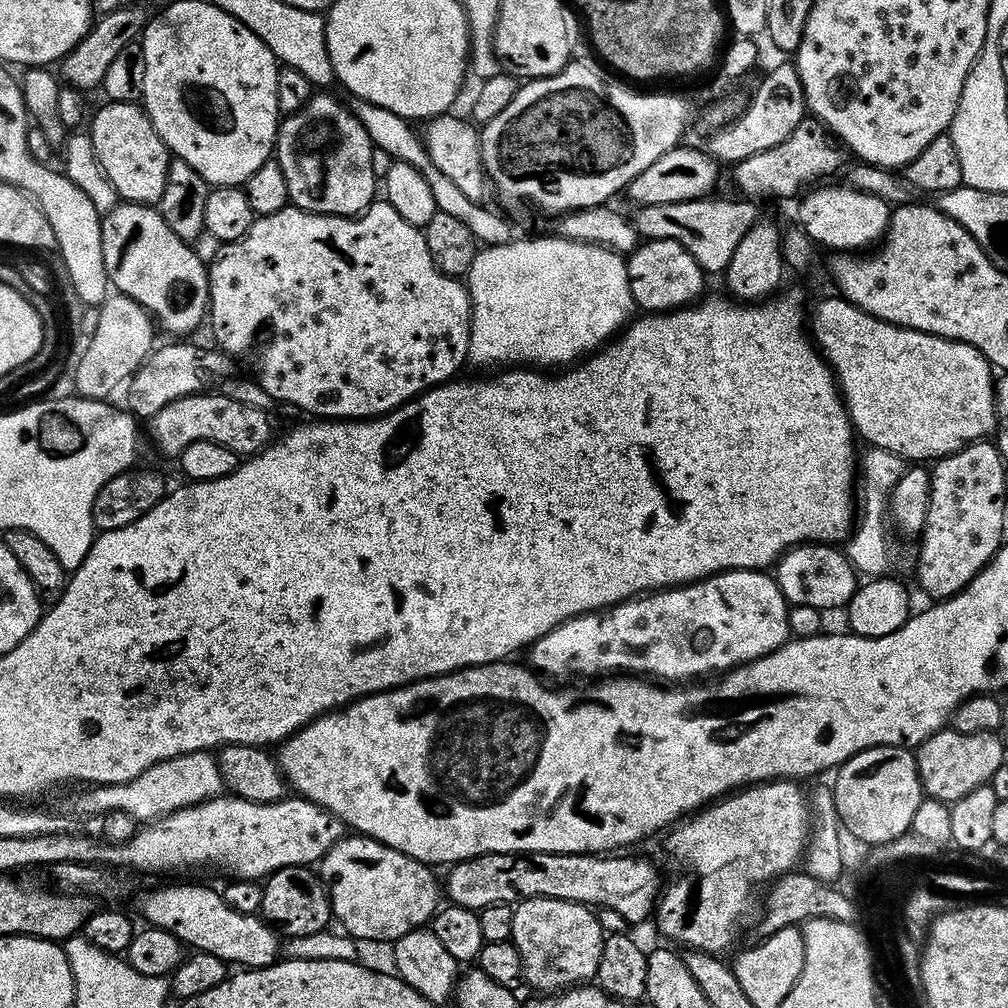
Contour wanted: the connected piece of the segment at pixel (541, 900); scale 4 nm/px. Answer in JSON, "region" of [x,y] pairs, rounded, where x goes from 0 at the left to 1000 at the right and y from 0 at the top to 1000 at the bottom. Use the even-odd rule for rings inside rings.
{"region":[[[531,889],[525,893],[516,894],[509,900],[508,906],[510,919],[507,935],[518,950],[519,975],[525,976],[530,982],[529,985],[551,986],[561,980],[578,977],[590,969],[601,926],[591,913],[591,905],[584,898]]]}

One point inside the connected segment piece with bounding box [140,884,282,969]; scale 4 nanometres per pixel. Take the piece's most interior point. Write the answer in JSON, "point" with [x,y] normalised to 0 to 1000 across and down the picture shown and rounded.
{"point":[196,909]}

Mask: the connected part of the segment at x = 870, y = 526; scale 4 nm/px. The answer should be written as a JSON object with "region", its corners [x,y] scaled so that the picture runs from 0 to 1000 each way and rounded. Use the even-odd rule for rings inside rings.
{"region":[[[862,443],[860,447],[861,449],[858,452],[856,449],[851,456],[851,515],[839,537],[839,547],[841,556],[850,568],[861,573],[873,573],[885,560],[885,544],[881,541],[883,520],[879,515],[881,492],[891,474],[895,474],[899,457],[894,452],[888,452],[874,444]]]}

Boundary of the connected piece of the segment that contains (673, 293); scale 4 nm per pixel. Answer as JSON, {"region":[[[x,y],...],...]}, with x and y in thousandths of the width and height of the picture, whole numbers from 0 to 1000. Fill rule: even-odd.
{"region":[[[665,236],[640,237],[631,243],[621,254],[621,276],[625,280],[627,301],[632,307],[643,312],[669,310],[691,301],[699,289],[700,271],[694,261],[677,244]]]}

